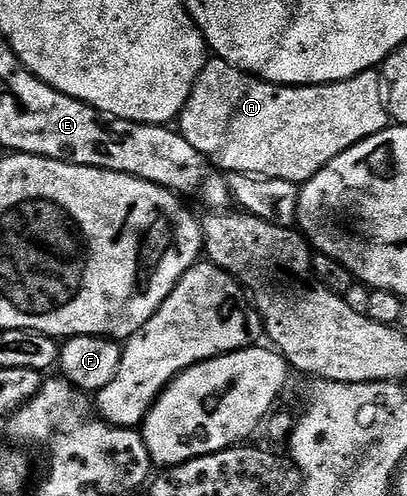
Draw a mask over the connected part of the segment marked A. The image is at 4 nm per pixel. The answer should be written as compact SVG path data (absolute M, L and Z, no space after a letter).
M219 59L204 66L192 85L188 101L178 118L178 132L217 170L225 174L253 173L255 177L286 179L303 183L318 175L342 151L354 147L367 137L389 128L390 118L382 96L382 77L379 72L359 73L345 81L329 85L271 85L252 77L241 69Z

